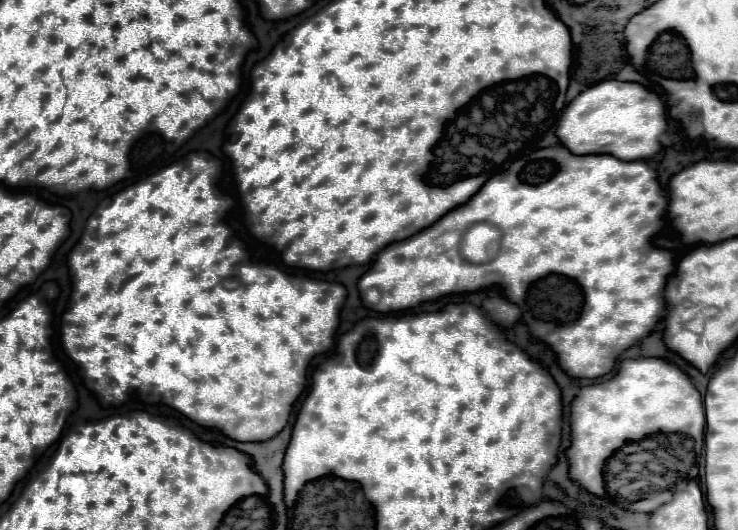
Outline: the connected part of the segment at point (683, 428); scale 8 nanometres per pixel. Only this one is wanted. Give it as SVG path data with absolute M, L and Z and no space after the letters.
M661 358L623 360L619 372L611 380L581 388L571 402L571 444L565 450L569 474L587 492L603 496L603 464L625 442L665 432L687 434L695 440L695 448L699 448L703 442L703 428L703 402L687 374Z

